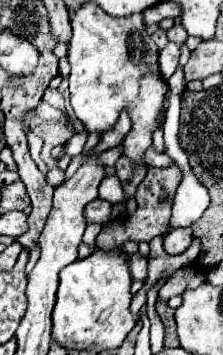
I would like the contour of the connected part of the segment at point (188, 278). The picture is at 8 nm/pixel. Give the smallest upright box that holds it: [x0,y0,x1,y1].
[158,266,204,300]

